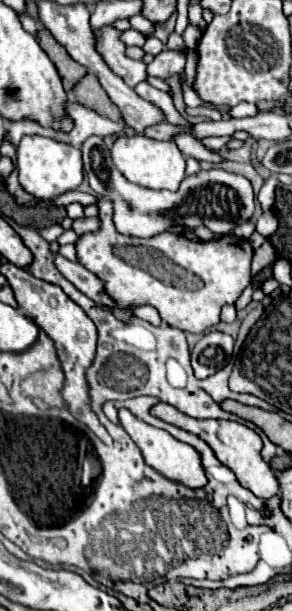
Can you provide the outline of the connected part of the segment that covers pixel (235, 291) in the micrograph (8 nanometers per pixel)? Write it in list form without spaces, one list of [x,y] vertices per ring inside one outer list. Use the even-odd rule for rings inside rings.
[[[100,199],[98,207],[100,207],[102,229],[98,233],[88,233],[80,237],[80,241],[76,243],[78,261],[84,267],[88,267],[88,271],[100,275],[104,283],[108,283],[108,291],[112,291],[112,299],[120,303],[120,307],[114,311],[118,319],[128,321],[132,317],[132,313],[126,309],[132,303],[152,303],[158,309],[164,323],[178,327],[182,331],[204,333],[220,321],[222,305],[234,303],[244,291],[244,287],[250,283],[250,261],[254,249],[248,239],[240,239],[236,235],[222,235],[220,239],[212,239],[212,241],[192,241],[184,235],[174,235],[170,231],[164,231],[148,239],[140,239],[132,235],[122,235],[114,229],[114,221],[112,221],[114,207],[108,199]]]

